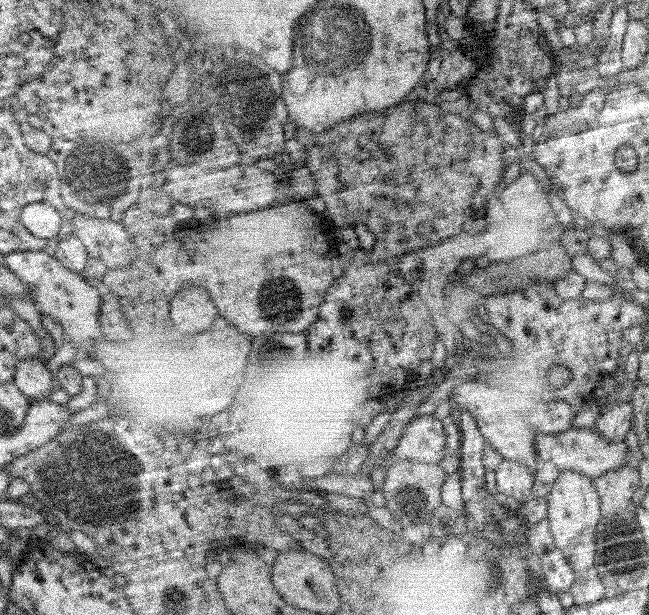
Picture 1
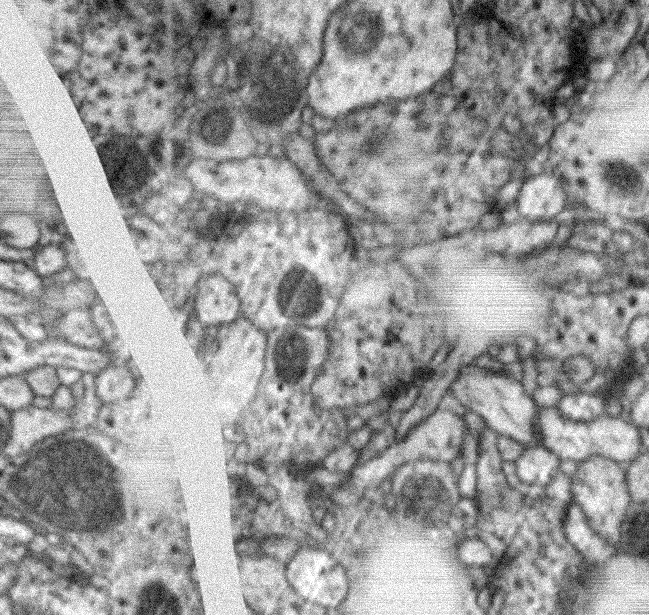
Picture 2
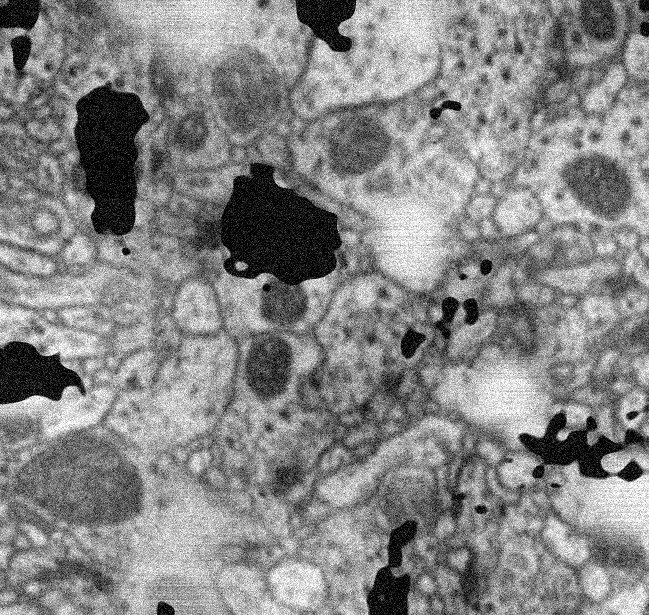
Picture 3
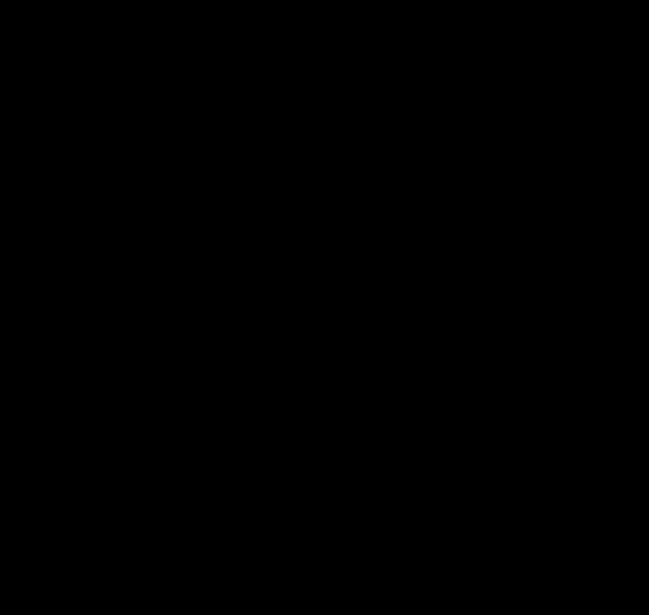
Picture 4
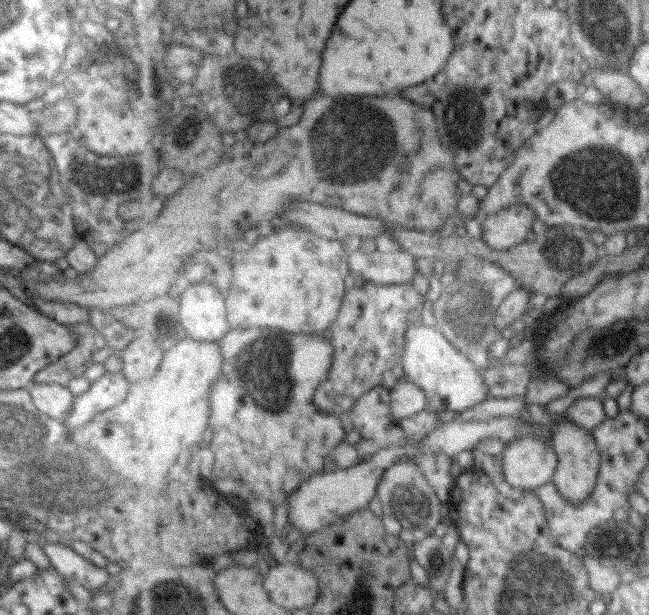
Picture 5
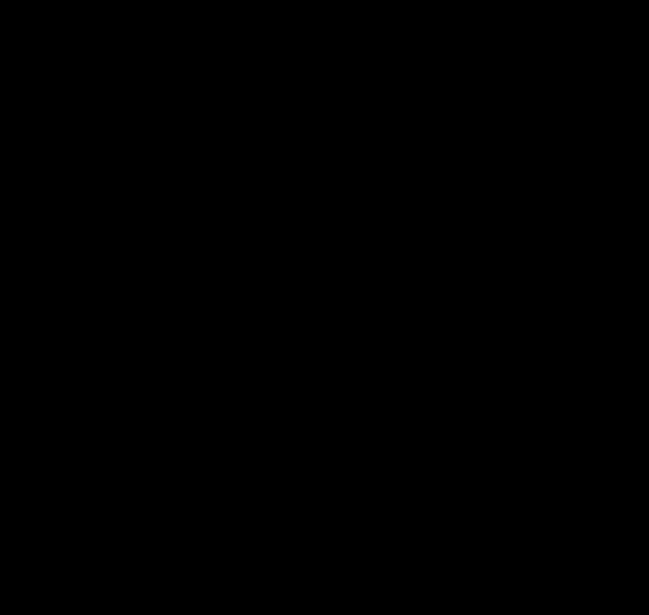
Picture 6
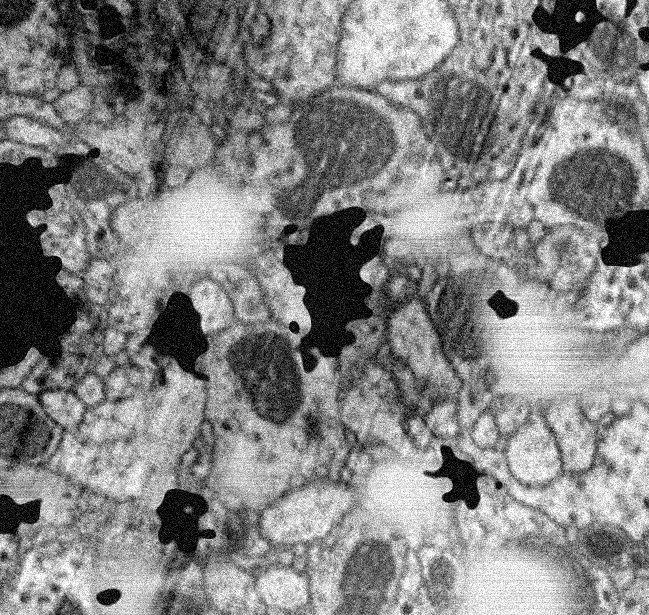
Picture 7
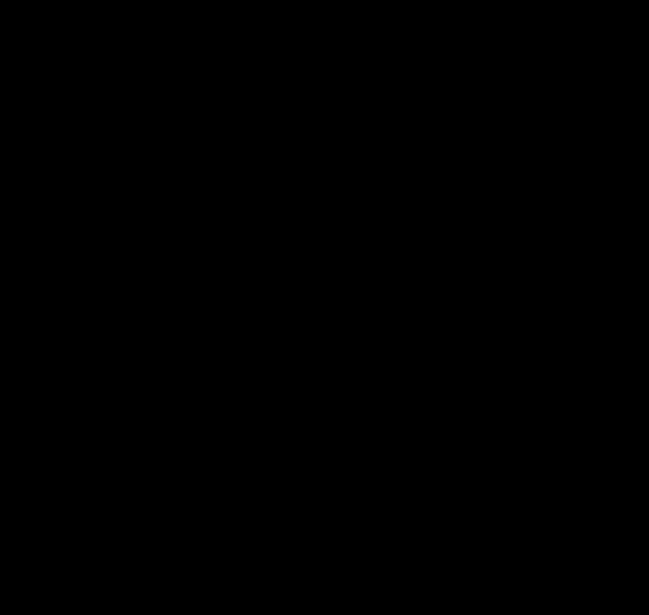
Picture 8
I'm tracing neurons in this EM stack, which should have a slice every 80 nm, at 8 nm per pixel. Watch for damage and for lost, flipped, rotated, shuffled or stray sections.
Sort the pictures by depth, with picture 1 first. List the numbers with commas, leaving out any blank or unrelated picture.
1, 2, 3, 5, 7

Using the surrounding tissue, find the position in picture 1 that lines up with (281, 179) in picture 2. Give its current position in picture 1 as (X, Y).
(262, 185)

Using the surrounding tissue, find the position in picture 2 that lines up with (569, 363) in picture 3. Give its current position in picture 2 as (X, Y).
(587, 357)

